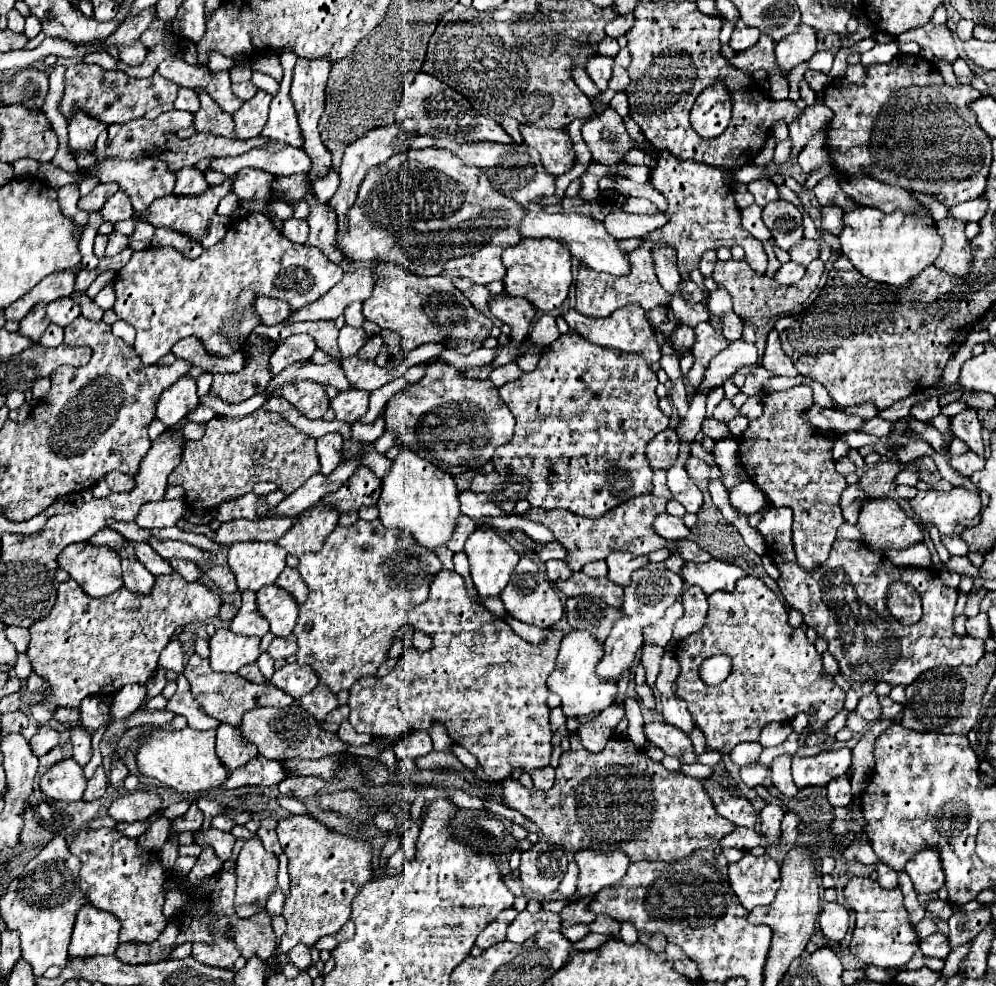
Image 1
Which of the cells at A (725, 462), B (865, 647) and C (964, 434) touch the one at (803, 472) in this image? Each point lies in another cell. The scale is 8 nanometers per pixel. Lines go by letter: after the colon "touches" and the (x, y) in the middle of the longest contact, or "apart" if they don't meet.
A: touches (738, 455)
B: touches (792, 541)
C: apart

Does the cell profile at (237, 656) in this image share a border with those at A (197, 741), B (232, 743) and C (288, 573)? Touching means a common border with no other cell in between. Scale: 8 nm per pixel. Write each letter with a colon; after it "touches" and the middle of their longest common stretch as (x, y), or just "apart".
A: apart
B: apart
C: apart

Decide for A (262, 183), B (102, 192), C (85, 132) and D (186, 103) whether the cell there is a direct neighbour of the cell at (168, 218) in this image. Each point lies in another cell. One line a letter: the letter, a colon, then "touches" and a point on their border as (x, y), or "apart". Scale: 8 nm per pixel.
A: touches (233, 182)
B: apart
C: apart
D: apart

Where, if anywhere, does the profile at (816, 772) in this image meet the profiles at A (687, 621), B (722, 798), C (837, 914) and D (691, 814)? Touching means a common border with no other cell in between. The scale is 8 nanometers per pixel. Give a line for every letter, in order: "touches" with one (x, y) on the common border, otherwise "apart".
A: apart
B: apart
C: apart
D: apart

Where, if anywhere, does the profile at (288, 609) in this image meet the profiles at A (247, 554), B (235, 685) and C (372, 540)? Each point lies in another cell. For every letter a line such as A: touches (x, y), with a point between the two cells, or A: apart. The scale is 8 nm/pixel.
A: touches (264, 587)
B: apart
C: touches (297, 618)

